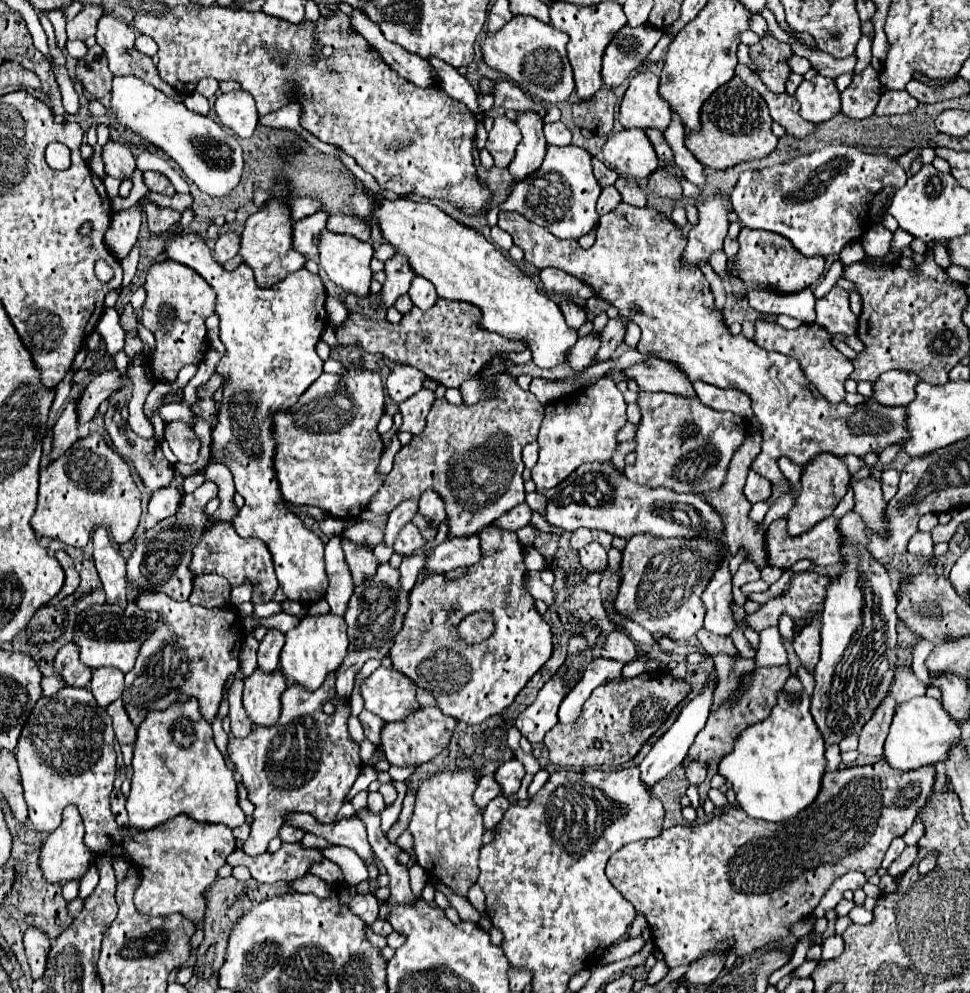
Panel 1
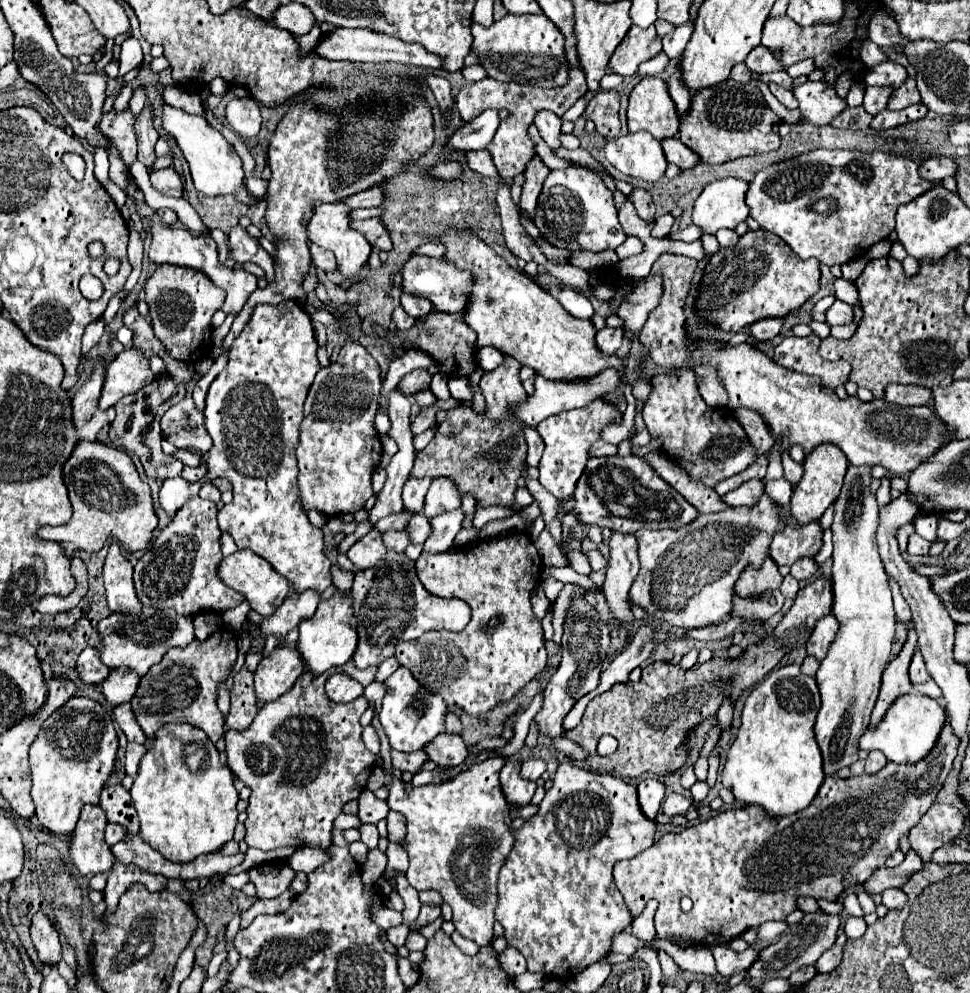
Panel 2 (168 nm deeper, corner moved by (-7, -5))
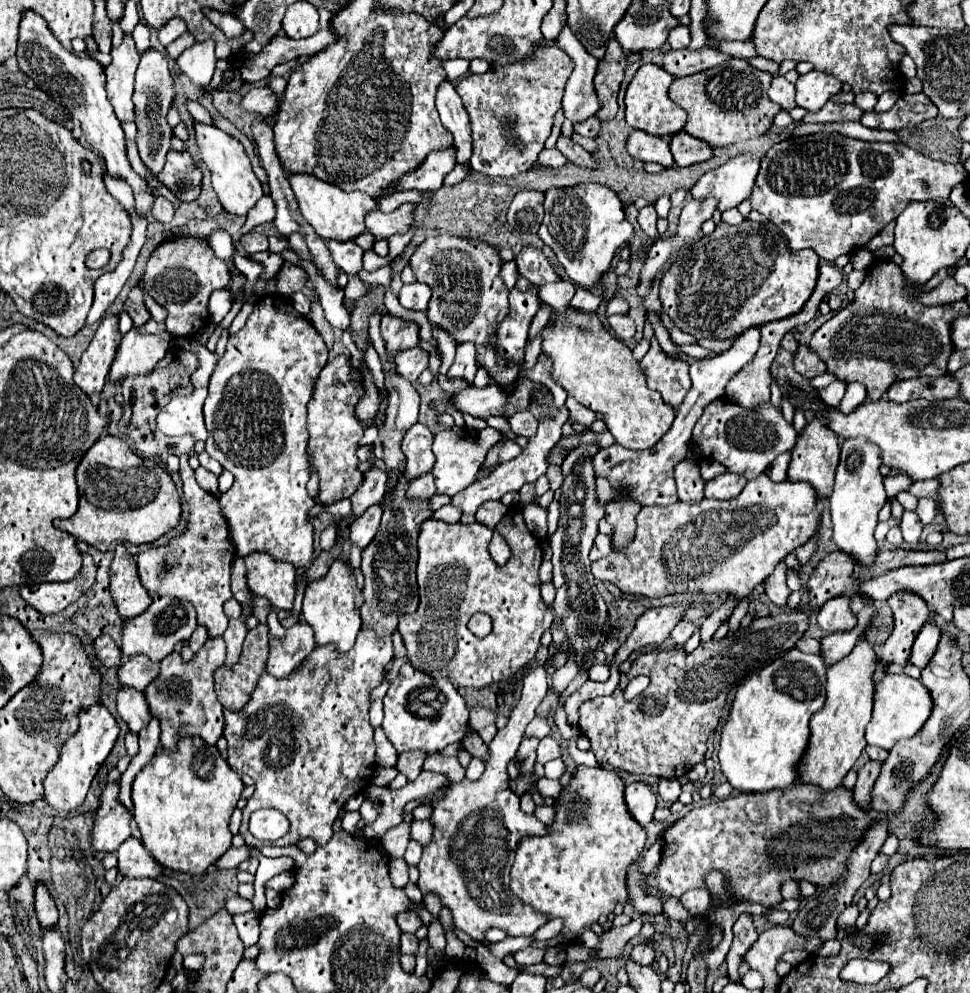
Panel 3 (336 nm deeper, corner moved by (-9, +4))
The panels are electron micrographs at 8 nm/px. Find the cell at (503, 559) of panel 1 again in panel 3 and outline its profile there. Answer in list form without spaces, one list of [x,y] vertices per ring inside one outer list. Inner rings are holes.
[[[513,507],[509,519],[499,523],[495,531],[505,537],[511,549],[511,557],[503,567],[495,565],[487,551],[493,529],[477,521],[463,525],[429,519],[419,535],[419,607],[399,617],[397,631],[403,635],[407,659],[415,669],[447,677],[455,687],[481,689],[513,677],[533,661],[541,635],[555,621],[553,609],[539,595],[541,543],[527,531],[521,509]],[[475,613],[485,613],[493,621],[493,629],[485,639],[477,639],[467,629],[467,621]]]

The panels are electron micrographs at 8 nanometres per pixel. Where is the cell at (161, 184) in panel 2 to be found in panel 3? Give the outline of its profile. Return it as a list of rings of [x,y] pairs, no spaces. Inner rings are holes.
[[[169,151],[159,181],[179,199],[195,201],[201,193],[201,169],[187,151]]]

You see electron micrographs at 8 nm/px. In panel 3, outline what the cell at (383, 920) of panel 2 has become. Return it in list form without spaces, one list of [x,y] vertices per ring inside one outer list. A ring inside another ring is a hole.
[[[407,911],[407,913],[401,913],[399,919],[397,919],[399,927],[403,933],[415,933],[423,923],[419,919],[419,915],[415,911]]]

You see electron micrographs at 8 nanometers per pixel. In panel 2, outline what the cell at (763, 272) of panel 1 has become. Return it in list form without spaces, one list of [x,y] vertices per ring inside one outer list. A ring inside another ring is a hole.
[[[755,230],[741,236],[737,248],[721,248],[715,256],[711,256],[705,276],[701,282],[701,296],[697,300],[697,306],[701,310],[701,316],[707,318],[713,324],[719,324],[723,330],[739,332],[745,326],[761,320],[761,316],[787,316],[799,306],[803,306],[811,296],[819,290],[819,262],[815,258],[801,260],[793,254],[793,250],[773,232],[767,230]]]

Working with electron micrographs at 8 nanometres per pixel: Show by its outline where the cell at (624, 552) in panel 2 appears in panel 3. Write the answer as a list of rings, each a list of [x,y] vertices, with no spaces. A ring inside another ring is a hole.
[[[629,495],[613,499],[605,507],[605,519],[613,525],[613,547],[619,549],[623,543],[631,541],[631,535],[635,533],[635,517],[641,511],[641,505],[631,499]]]

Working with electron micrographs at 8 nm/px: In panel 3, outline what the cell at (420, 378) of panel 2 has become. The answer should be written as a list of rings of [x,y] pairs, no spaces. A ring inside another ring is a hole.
[[[419,347],[405,349],[395,355],[395,363],[399,367],[399,373],[411,383],[415,383],[417,377],[427,369],[427,359],[429,359],[429,355]]]

